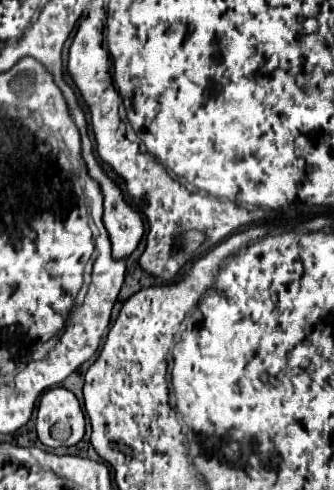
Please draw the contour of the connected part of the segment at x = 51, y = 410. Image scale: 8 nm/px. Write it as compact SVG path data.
M64 387L44 391L38 403L36 431L46 447L72 447L84 437L84 413L76 395Z

